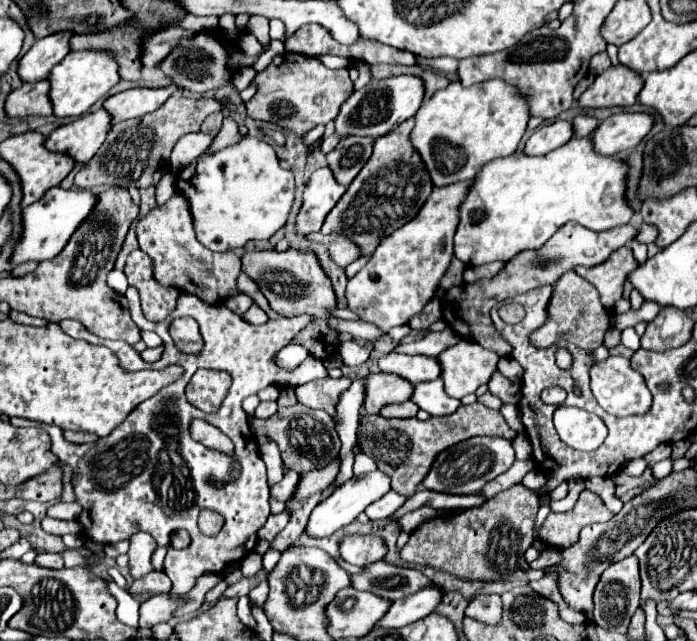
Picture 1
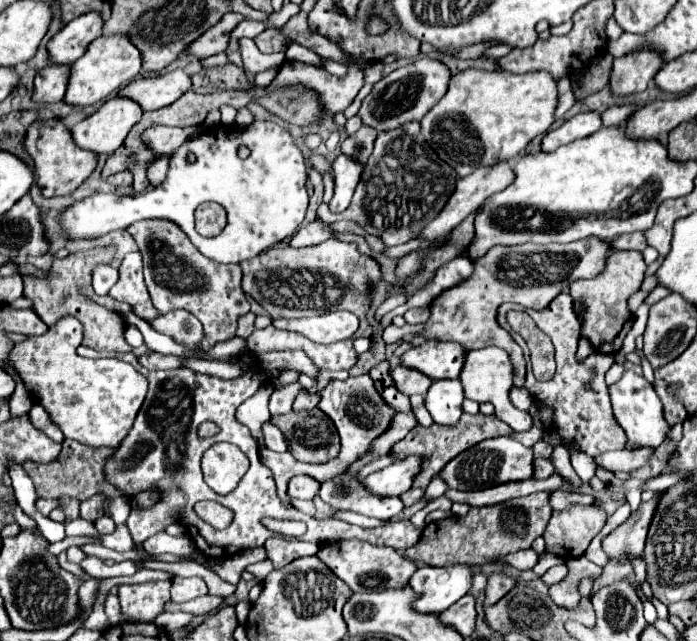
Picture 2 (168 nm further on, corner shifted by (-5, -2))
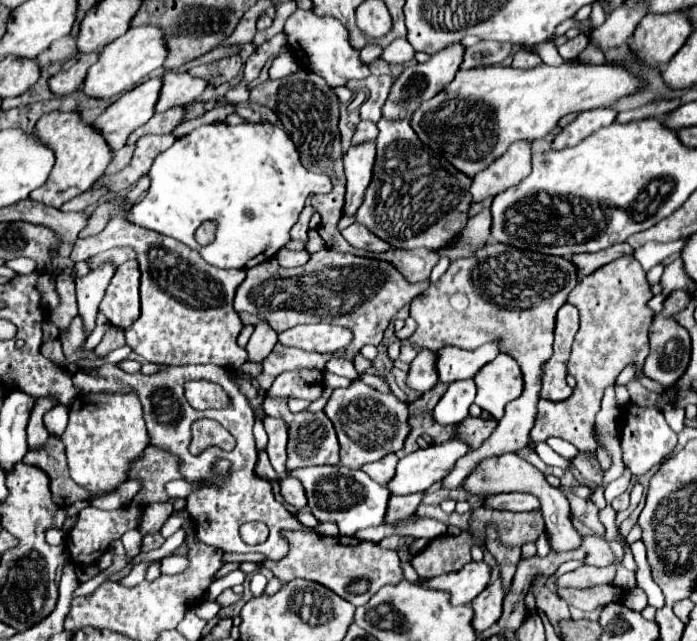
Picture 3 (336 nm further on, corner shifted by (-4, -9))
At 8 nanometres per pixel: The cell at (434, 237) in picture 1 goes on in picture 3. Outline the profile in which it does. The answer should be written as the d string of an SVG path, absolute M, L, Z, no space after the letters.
M521 141L511 145L505 155L501 155L493 165L483 169L473 177L471 183L471 205L495 197L509 187L515 187L529 175L529 161L531 161L531 145Z

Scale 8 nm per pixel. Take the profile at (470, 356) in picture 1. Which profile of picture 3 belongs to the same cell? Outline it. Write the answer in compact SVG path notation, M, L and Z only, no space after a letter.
M499 353L493 361L483 365L473 381L477 387L475 403L495 419L501 419L505 405L523 391L521 369L517 361L505 353Z

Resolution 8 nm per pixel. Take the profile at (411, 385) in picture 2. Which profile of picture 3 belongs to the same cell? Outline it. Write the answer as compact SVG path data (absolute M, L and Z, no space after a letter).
M419 351L409 367L407 385L417 393L427 393L437 385L437 373L433 373L433 351Z

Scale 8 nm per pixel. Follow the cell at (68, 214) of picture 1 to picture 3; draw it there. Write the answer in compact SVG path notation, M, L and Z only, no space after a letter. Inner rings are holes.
M271 123L203 125L191 131L189 135L177 139L167 151L157 155L149 169L149 177L151 177L151 187L145 199L129 209L127 221L145 229L153 229L161 235L169 235L189 245L209 265L219 269L247 269L259 261L267 261L269 257L275 257L275 253L291 241L289 231L297 223L309 193L329 193L331 189L329 177L305 169L299 161L299 153L291 137L283 129ZM205 219L217 221L219 227L215 233L215 241L207 247L201 247L193 235L195 229Z

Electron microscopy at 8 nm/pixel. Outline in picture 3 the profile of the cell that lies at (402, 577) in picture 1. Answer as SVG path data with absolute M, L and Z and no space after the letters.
M287 533L291 551L287 557L279 561L263 561L261 567L267 567L281 581L289 581L295 577L317 581L329 589L333 589L339 597L347 599L353 605L365 605L381 587L401 583L403 569L397 551L381 549L377 543L361 541L355 537L325 537L317 533Z

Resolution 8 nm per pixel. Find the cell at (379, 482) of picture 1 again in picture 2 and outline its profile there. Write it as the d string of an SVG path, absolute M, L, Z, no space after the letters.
M418 456L394 460L384 470L370 474L364 480L364 486L370 492L380 494L380 496L400 496L406 490L410 490L420 468L422 468L422 458L418 458Z

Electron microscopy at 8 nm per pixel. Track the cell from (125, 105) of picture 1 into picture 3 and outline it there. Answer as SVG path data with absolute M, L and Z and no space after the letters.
M167 71L163 75L163 87L161 87L155 111L163 113L177 105L189 105L205 91L205 87L207 83L199 77L191 77L189 73Z

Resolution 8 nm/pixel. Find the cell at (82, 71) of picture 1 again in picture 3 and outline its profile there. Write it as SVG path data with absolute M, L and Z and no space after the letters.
M151 25L133 27L113 43L105 45L105 49L99 53L97 63L89 67L81 91L85 97L91 97L91 99L111 99L139 85L151 71L163 65L165 57L167 57L167 49L165 49L165 39L161 29Z

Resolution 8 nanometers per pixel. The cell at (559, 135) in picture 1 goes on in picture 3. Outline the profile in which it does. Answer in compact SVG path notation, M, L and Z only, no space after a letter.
M609 107L605 109L591 109L591 111L581 111L575 121L571 121L563 131L553 139L551 149L565 149L581 143L587 139L591 133L599 131L601 127L607 127L615 121L617 113Z

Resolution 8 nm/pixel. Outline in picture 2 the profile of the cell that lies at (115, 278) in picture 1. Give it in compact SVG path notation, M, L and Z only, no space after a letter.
M96 266L92 272L92 288L98 296L108 294L108 290L118 282L118 270L112 266Z

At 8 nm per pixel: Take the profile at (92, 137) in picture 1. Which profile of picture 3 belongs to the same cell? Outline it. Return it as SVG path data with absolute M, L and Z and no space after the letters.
M149 79L123 93L97 117L93 129L101 133L101 137L105 137L111 151L121 149L129 133L145 125L153 117L153 107L157 103L159 89L161 79Z

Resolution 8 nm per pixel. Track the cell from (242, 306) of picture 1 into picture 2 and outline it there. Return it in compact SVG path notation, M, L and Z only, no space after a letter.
M248 312L238 320L238 332L236 332L238 338L248 338L254 332L254 318L256 316L252 312Z

